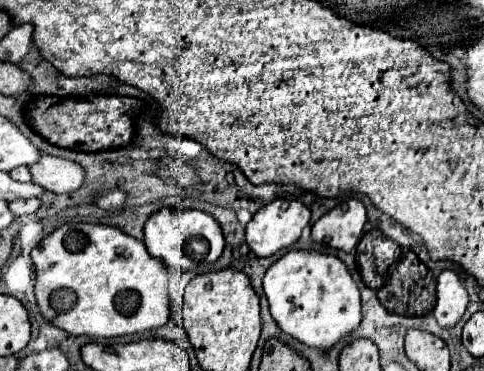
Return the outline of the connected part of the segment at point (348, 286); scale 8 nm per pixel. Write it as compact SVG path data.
M291 250L273 262L263 276L269 310L279 328L313 348L331 348L361 322L361 298L347 266L331 254Z

